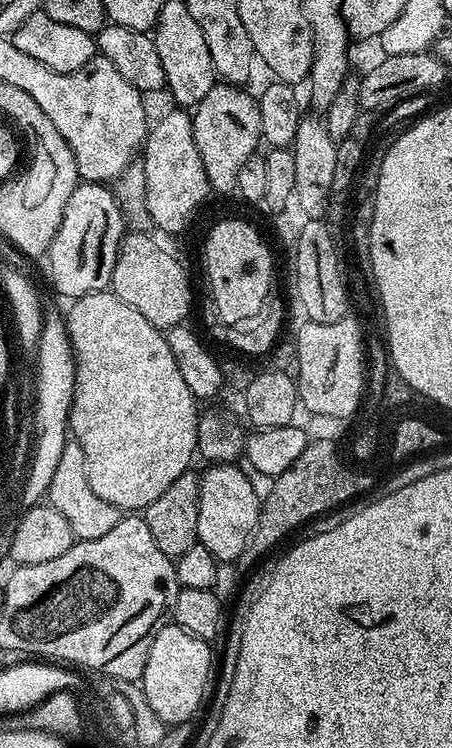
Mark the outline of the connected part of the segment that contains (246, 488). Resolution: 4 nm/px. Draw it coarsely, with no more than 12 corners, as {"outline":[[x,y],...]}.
{"outline":[[243,467],[199,473],[199,544],[235,562],[262,501]]}

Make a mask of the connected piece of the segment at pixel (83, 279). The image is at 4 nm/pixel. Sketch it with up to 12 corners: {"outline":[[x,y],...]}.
{"outline":[[77,183],[46,253],[67,298],[105,291],[126,232],[107,183]]}

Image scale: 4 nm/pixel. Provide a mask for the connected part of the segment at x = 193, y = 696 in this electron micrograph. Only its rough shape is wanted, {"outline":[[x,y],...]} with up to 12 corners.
{"outline":[[158,630],[142,687],[166,726],[189,723],[212,676],[209,641]]}

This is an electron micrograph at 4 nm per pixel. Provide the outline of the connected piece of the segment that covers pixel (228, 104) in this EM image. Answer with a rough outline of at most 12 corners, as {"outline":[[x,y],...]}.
{"outline":[[217,82],[191,113],[208,187],[235,193],[262,144],[257,97]]}

